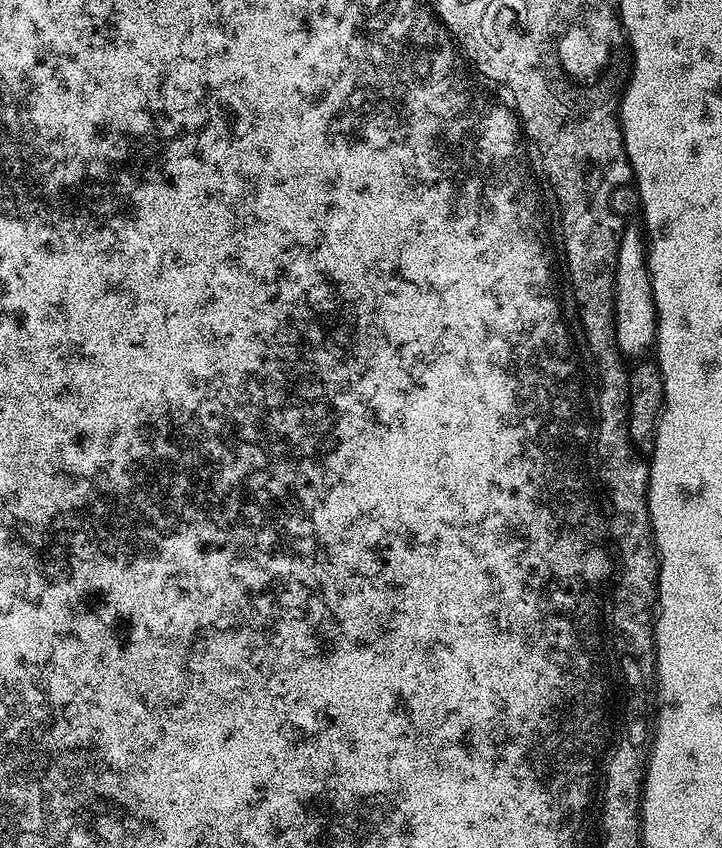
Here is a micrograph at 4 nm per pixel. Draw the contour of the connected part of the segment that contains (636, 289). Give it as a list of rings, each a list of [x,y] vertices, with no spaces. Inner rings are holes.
[[[628,226],[620,233],[616,281],[614,282],[616,345],[620,347],[620,354],[625,358],[640,356],[656,343],[656,303],[648,273],[646,236],[639,227],[636,228]]]

